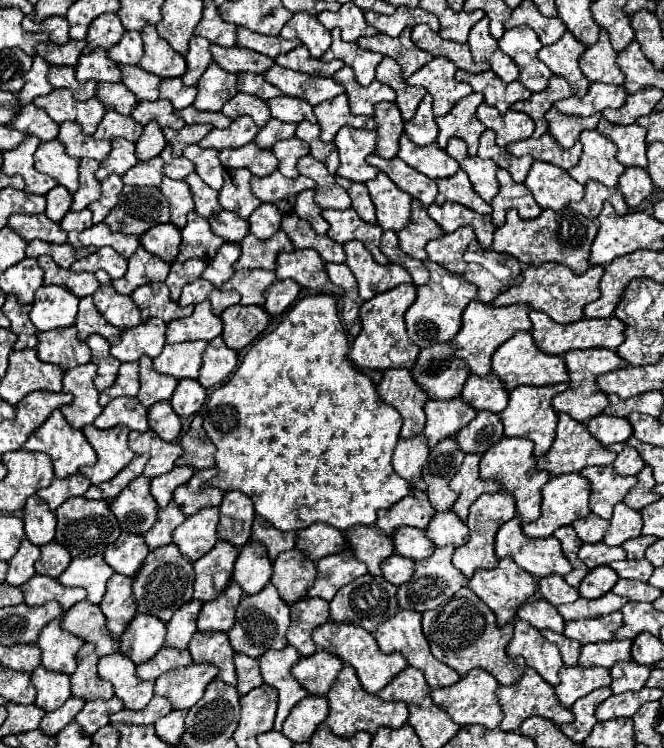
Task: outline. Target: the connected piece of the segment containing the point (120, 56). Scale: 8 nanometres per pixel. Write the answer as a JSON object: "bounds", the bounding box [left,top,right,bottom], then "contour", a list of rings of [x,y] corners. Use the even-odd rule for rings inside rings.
{"bounds":[108,32,144,64],"contour":[[[126,32],[122,36],[122,40],[108,50],[108,56],[116,64],[138,64],[140,58],[144,56],[142,46],[144,44],[142,44],[142,38],[140,38],[140,32]]]}

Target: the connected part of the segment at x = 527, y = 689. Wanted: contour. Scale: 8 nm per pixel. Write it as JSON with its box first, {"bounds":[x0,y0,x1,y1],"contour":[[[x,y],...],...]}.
{"bounds":[496,668,572,732],"contour":[[[526,668],[524,676],[520,678],[520,682],[516,682],[514,686],[500,686],[496,690],[498,694],[498,702],[500,702],[500,708],[504,712],[504,720],[500,724],[500,728],[504,732],[516,732],[518,726],[530,718],[530,716],[540,716],[540,718],[546,718],[550,722],[554,722],[556,726],[562,726],[562,724],[570,724],[572,722],[572,710],[566,710],[562,708],[562,704],[558,702],[556,698],[556,692],[550,684],[546,684],[542,680],[542,676],[534,670],[534,668]]]}

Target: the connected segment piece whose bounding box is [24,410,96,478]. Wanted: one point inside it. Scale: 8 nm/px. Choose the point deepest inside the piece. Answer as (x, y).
(67, 446)

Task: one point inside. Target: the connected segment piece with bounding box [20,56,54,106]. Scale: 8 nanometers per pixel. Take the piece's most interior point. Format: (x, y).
(37, 83)

